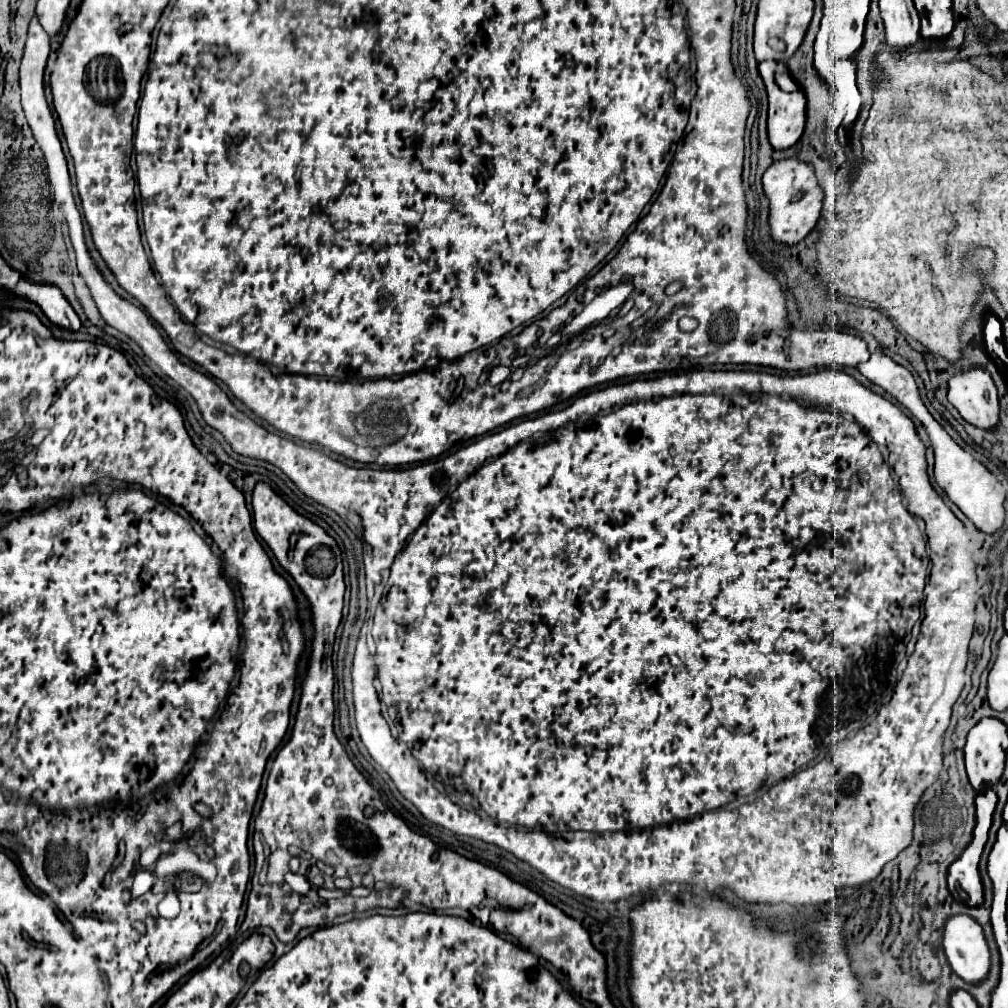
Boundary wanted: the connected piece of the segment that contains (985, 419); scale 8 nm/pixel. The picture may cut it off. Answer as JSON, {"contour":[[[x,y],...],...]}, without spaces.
{"contour":[[[981,367],[953,375],[947,399],[967,423],[983,431],[993,431],[1001,423],[995,383]]]}

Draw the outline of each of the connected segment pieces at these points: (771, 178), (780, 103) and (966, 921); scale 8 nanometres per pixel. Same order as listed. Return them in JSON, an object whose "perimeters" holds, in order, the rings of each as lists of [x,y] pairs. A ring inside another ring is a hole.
{"perimeters":[[[[797,157],[775,161],[763,173],[763,189],[771,201],[769,225],[771,225],[773,237],[781,243],[787,243],[787,245],[795,245],[801,239],[805,239],[805,235],[817,225],[819,215],[821,215],[821,211],[807,211],[807,193],[819,193],[817,197],[821,197],[821,203],[825,199],[825,191],[823,191],[823,187],[819,187],[813,163],[799,161]],[[797,193],[803,193],[803,197],[799,201],[793,201],[793,197]]],[[[765,73],[763,81],[769,95],[769,141],[777,151],[781,151],[795,145],[801,137],[805,129],[807,99],[801,89],[795,93],[781,91],[773,79],[773,73]]],[[[955,915],[947,921],[943,947],[951,969],[967,983],[981,985],[989,977],[991,953],[981,925],[969,915]]]]}

